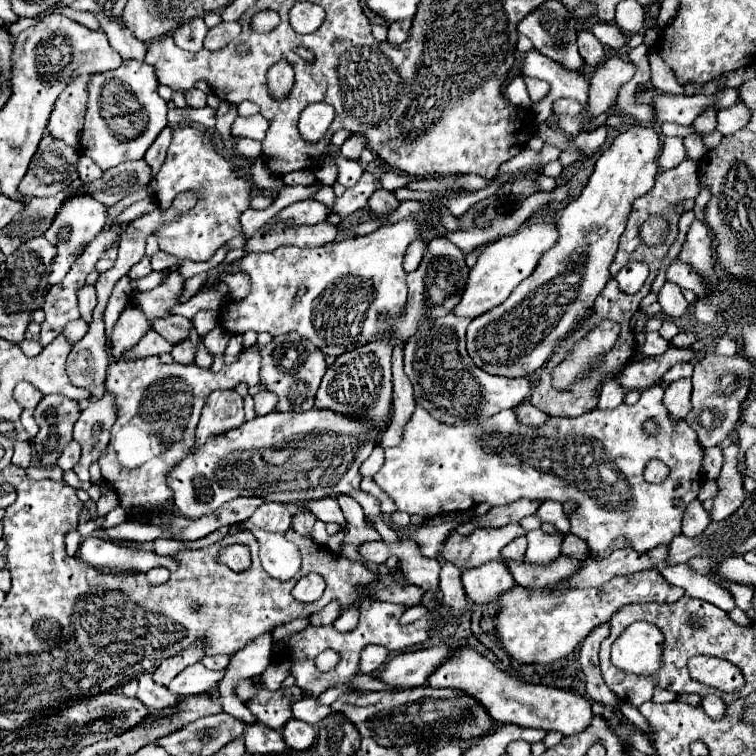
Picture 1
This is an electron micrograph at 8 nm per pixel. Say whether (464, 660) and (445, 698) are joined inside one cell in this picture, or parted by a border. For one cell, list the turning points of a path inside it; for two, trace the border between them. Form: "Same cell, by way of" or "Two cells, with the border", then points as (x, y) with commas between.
Two cells, with the border (429, 686), (434, 688), (450, 687), (459, 689), (459, 691), (466, 691), (481, 702), (481, 705), (489, 711), (497, 725)

